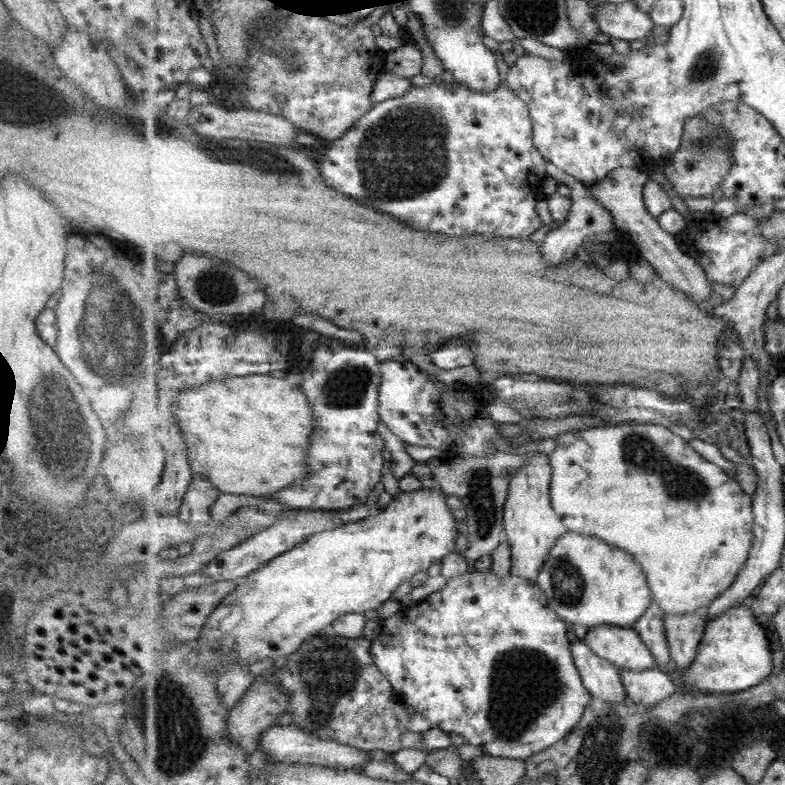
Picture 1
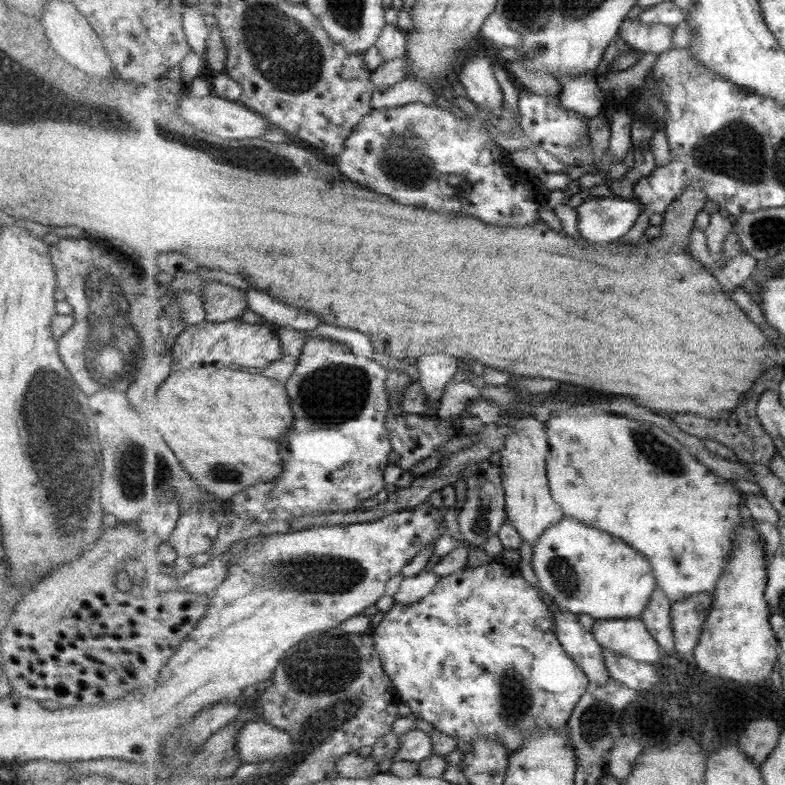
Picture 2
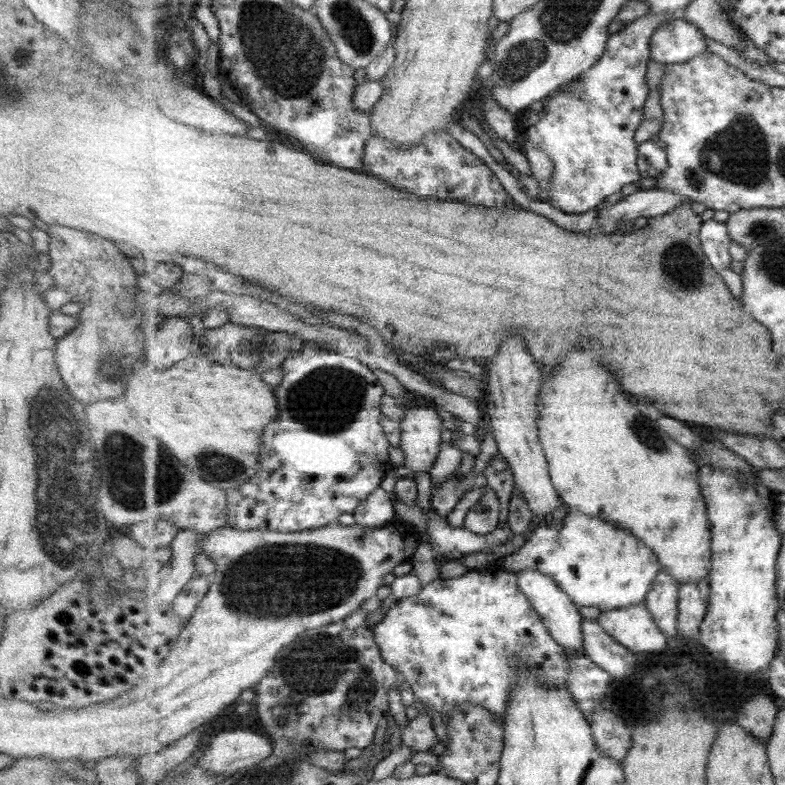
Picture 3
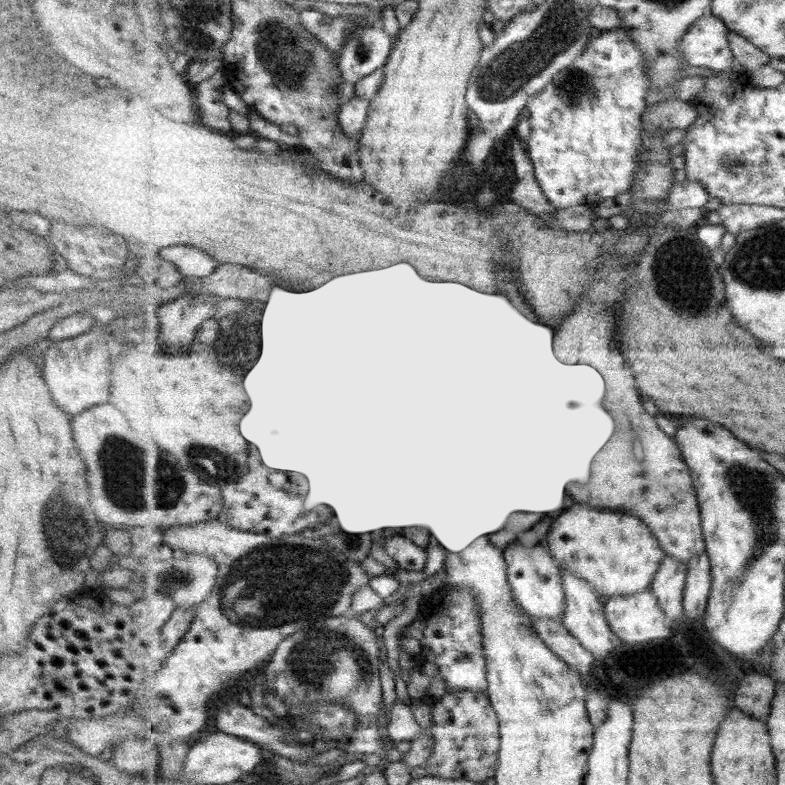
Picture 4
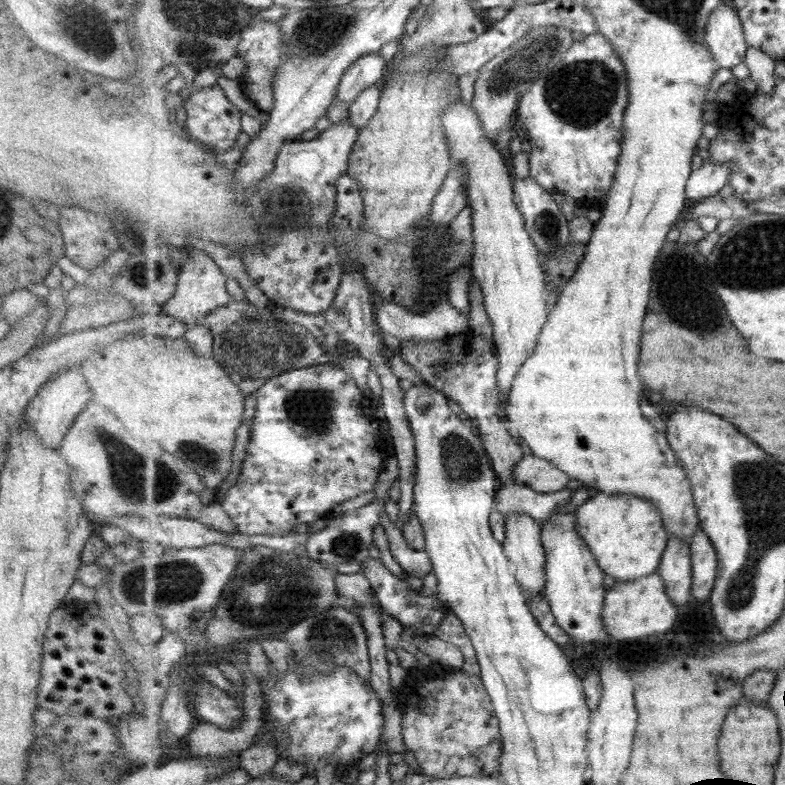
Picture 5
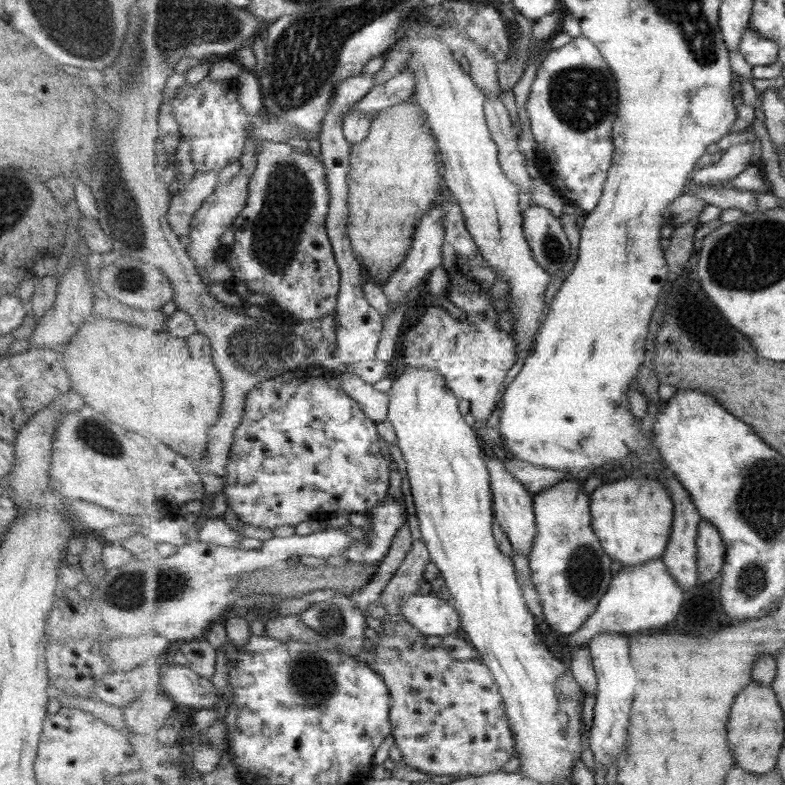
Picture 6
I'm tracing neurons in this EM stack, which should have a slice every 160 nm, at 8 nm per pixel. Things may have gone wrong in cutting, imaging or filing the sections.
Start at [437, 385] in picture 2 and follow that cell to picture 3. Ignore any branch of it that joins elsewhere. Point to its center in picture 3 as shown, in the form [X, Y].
[421, 441]

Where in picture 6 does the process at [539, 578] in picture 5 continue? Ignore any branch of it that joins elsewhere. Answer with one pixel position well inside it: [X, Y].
[514, 506]

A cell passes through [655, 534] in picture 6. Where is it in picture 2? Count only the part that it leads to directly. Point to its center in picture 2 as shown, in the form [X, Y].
[588, 571]

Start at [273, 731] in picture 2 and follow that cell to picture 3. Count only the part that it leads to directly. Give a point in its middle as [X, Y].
[227, 753]

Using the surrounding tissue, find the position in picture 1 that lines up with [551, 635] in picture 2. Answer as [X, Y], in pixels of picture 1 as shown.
[551, 635]

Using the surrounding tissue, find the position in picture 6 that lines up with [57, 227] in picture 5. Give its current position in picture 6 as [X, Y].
[57, 227]

